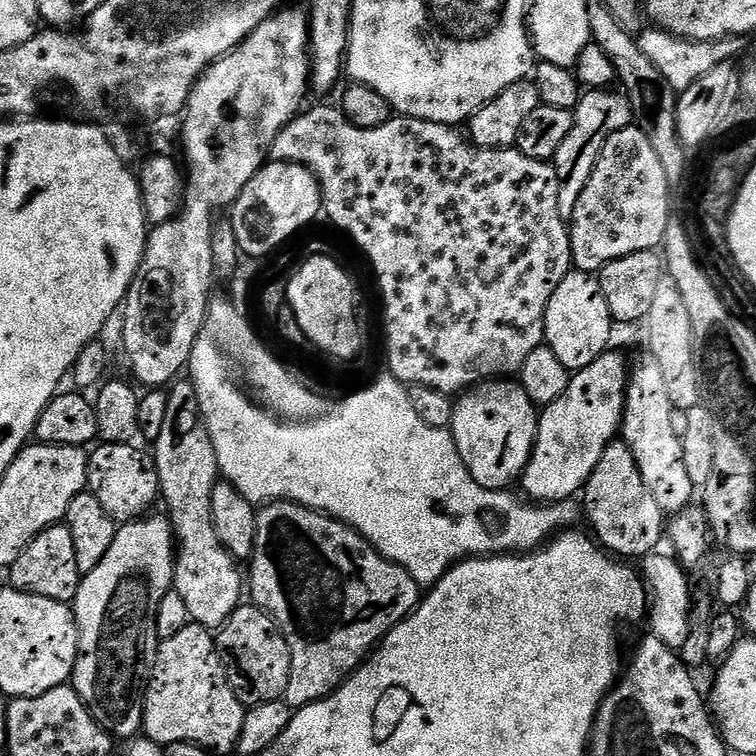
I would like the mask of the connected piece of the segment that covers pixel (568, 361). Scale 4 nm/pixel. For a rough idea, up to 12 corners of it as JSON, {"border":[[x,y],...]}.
{"border":[[571,271],[546,306],[544,339],[570,370],[609,351],[599,279]]}

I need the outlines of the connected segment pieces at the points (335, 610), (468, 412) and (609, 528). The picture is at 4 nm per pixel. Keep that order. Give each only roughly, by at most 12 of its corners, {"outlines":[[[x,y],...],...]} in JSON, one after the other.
{"outlines":[[[277,500],[250,596],[293,710],[331,696],[422,586],[366,537]],[[508,378],[455,401],[450,431],[478,486],[523,477],[537,405]],[[623,439],[584,484],[583,515],[620,558],[659,549],[666,514]]]}

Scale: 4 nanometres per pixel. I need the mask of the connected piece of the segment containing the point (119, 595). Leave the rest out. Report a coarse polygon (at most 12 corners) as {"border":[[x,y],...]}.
{"border":[[167,515],[117,527],[74,601],[70,686],[109,736],[144,727],[174,588]]}

